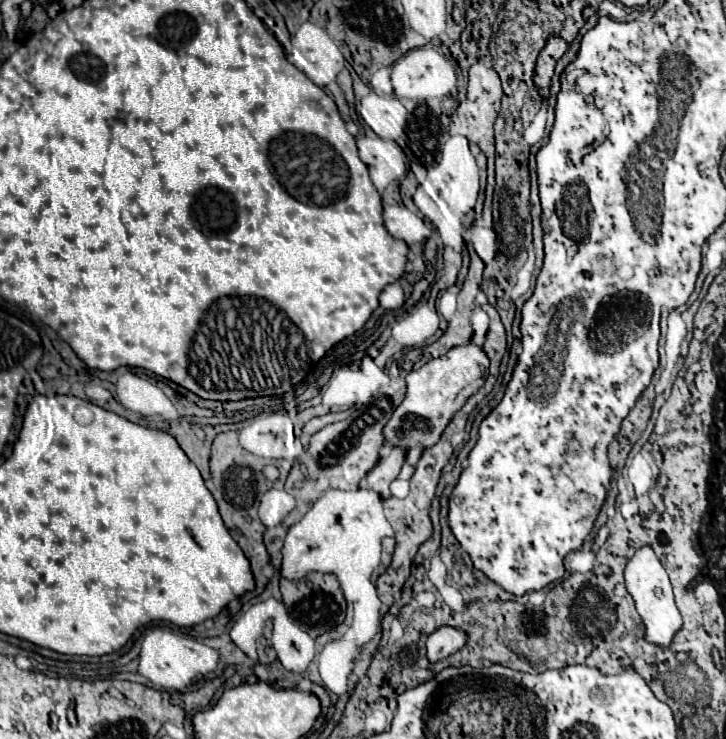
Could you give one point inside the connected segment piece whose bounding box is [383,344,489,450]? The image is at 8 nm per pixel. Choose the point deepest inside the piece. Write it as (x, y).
(436, 391)

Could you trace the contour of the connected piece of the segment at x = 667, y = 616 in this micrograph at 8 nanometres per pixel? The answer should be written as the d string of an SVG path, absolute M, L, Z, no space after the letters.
M649 546L639 548L633 554L633 558L627 562L625 588L633 596L635 608L637 608L637 612L645 624L645 636L643 638L655 646L663 646L663 648L669 646L673 636L681 630L683 620L681 620L681 614L679 614L675 600L673 600L673 588L671 588L669 576Z

